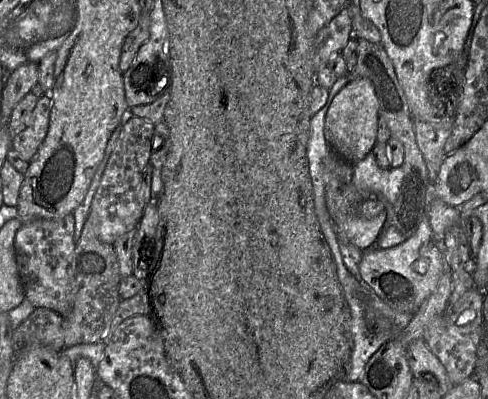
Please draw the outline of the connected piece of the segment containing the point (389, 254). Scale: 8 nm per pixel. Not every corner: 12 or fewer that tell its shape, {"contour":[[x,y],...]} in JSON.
{"contour":[[428,221],[365,253],[361,281],[414,316],[449,271]]}

